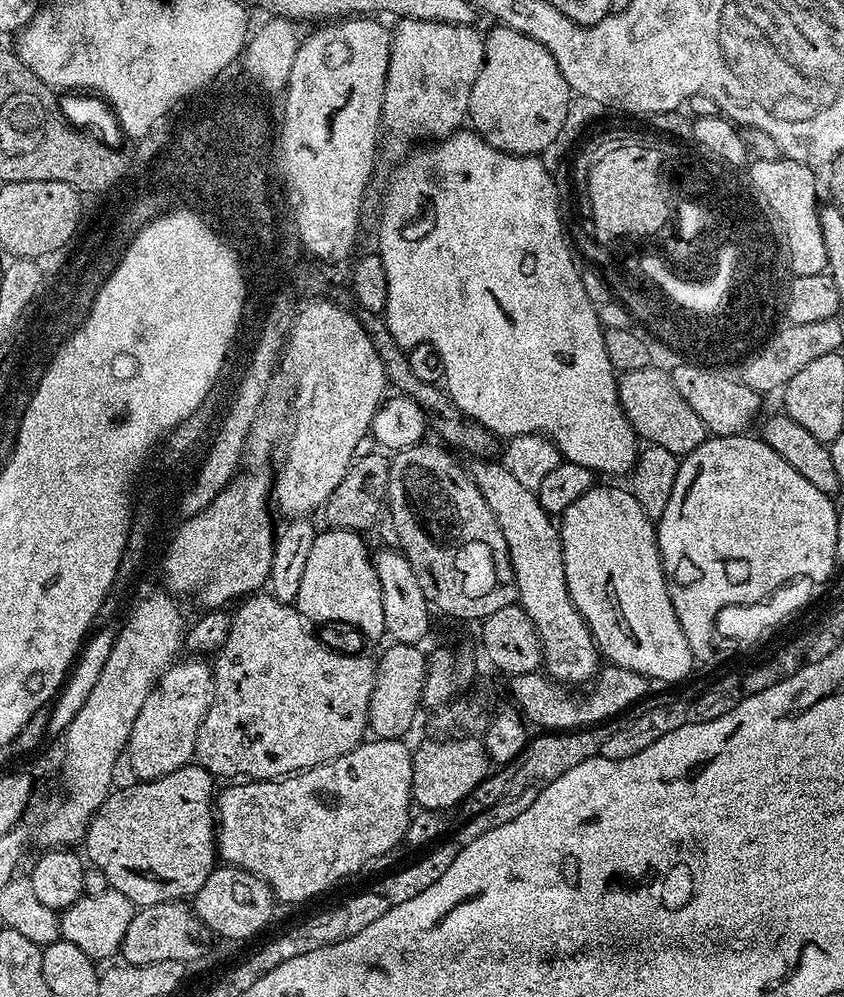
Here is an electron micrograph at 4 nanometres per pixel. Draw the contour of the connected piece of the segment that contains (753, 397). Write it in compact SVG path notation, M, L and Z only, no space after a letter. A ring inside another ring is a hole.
M689 362L678 365L674 370L671 369L670 375L678 394L686 398L690 410L694 410L698 418L702 418L712 436L739 436L747 433L751 429L748 427L752 423L755 425L761 415L761 393L743 384L735 375L727 376L726 373L715 372L712 368L715 367Z

